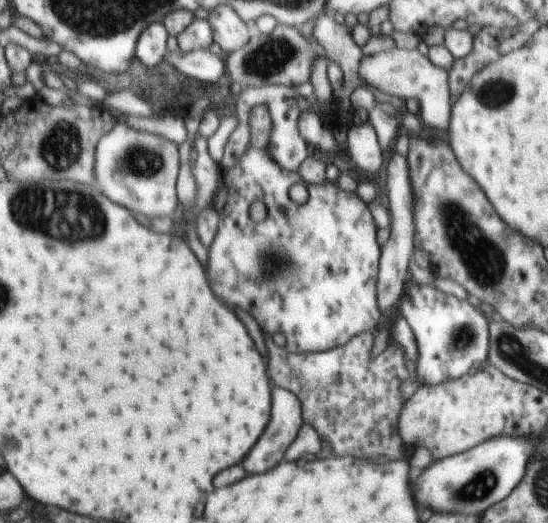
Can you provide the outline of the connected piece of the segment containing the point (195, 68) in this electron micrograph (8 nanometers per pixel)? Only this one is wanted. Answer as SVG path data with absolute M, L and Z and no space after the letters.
M197 49L188 53L167 50L164 62L173 65L177 71L189 78L209 84L217 82L226 72L224 54L219 57L209 49Z

